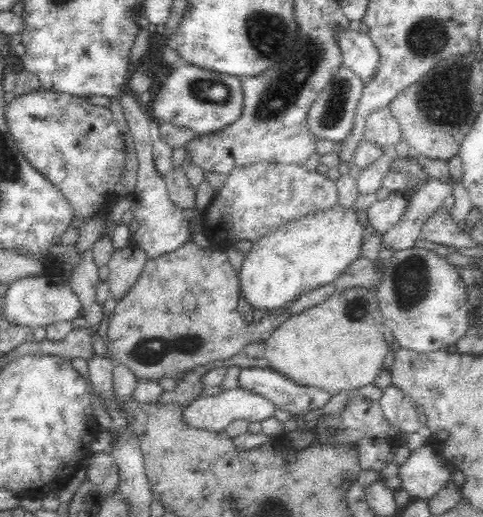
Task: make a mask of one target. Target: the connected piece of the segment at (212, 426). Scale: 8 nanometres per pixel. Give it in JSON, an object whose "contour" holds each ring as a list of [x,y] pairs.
{"contour":[[[243,385],[237,388],[223,389],[215,396],[204,394],[194,398],[185,408],[185,419],[201,430],[211,432],[223,432],[226,426],[235,419],[247,420],[247,422],[261,422],[261,419],[273,416],[276,406],[271,399],[251,389],[245,389]]]}

